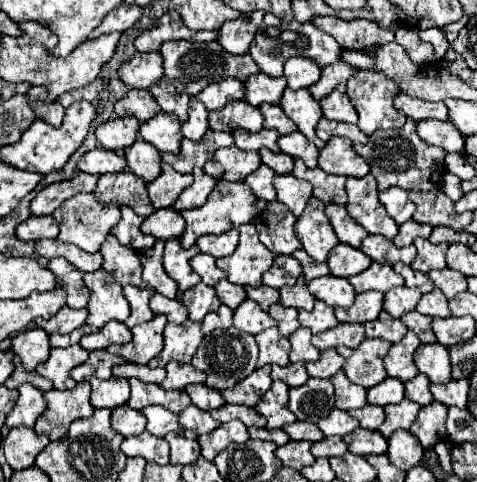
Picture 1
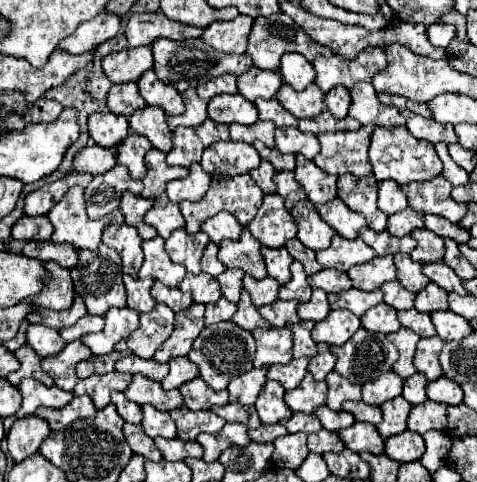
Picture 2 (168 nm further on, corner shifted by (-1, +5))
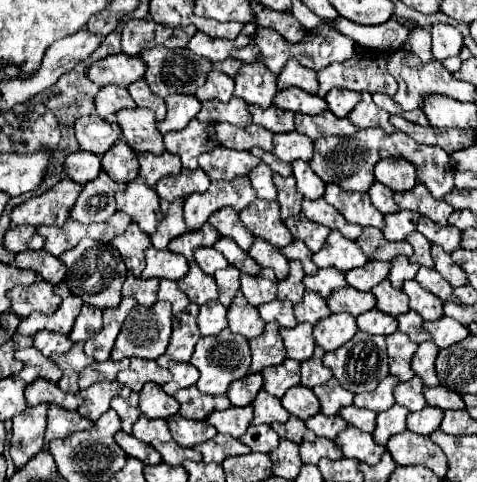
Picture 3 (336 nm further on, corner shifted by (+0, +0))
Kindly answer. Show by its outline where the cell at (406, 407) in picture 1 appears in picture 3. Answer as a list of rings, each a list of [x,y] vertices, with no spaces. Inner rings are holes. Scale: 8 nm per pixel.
[[[394,404],[392,408],[380,412],[378,420],[376,420],[376,430],[372,432],[374,442],[384,446],[390,436],[404,432],[406,430],[406,416],[408,416],[408,410],[398,406],[398,404]]]

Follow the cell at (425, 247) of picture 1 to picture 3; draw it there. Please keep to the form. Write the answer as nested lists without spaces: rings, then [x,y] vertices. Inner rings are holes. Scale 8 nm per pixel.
[[[412,232],[408,238],[406,238],[412,248],[414,248],[414,256],[410,258],[412,262],[420,264],[420,266],[426,266],[426,268],[434,268],[434,258],[430,254],[430,242],[420,234],[420,232]]]

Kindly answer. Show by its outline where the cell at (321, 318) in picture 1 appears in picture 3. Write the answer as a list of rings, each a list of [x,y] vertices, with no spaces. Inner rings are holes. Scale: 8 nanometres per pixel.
[[[306,292],[304,300],[300,304],[294,306],[294,316],[298,322],[308,322],[308,324],[316,324],[318,320],[330,316],[332,312],[326,306],[324,298],[318,298],[318,294],[314,292]]]

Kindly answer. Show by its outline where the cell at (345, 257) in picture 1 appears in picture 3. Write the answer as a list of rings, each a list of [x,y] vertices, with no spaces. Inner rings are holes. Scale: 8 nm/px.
[[[332,232],[326,240],[326,246],[312,256],[312,262],[318,268],[338,268],[340,272],[348,272],[352,268],[364,266],[368,258],[364,256],[362,248],[354,242],[344,238],[340,232]]]

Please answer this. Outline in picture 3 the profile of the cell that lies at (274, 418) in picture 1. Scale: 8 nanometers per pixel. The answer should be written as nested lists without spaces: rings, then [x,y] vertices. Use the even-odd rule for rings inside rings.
[[[264,388],[258,392],[252,406],[254,406],[254,422],[252,424],[274,424],[274,422],[284,424],[290,418],[290,414],[282,408],[280,398],[268,394]]]

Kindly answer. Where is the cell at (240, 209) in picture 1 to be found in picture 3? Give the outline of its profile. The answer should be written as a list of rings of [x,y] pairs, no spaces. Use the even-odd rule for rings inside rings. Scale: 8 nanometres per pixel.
[[[248,176],[234,178],[230,182],[212,182],[210,188],[202,194],[192,194],[184,202],[184,222],[188,230],[202,228],[208,218],[220,210],[220,208],[234,208],[236,212],[242,212],[250,202],[256,200],[254,188],[248,180]]]

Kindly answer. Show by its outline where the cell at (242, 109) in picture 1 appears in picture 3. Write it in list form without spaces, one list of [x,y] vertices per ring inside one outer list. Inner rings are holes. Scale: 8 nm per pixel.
[[[232,98],[230,102],[218,102],[218,100],[206,100],[202,102],[202,110],[196,116],[200,122],[206,124],[218,124],[228,122],[232,126],[248,126],[252,124],[252,114],[248,110],[248,104],[240,98]]]

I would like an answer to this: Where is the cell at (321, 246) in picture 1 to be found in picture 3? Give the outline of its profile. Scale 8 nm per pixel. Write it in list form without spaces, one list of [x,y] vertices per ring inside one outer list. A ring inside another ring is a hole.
[[[304,214],[290,216],[290,218],[284,220],[284,224],[286,224],[288,230],[292,232],[292,236],[294,236],[296,240],[302,240],[312,252],[318,252],[318,250],[324,246],[328,234],[330,234],[330,230],[328,230],[326,226],[304,218]]]

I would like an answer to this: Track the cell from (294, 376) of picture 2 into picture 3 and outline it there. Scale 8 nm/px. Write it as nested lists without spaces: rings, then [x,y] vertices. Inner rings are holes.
[[[286,358],[282,366],[262,370],[262,376],[264,376],[264,388],[270,394],[282,398],[288,388],[300,384],[300,362]]]

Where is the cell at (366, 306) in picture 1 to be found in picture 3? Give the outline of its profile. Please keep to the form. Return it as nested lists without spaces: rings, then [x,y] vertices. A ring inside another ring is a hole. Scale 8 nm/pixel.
[[[350,286],[336,290],[326,302],[330,312],[348,312],[352,316],[360,316],[362,312],[368,312],[376,306],[376,298],[372,292],[358,292]]]

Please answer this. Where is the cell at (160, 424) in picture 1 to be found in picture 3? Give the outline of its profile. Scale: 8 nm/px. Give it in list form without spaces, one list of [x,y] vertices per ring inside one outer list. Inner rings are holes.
[[[140,416],[134,424],[134,432],[132,432],[138,440],[150,444],[154,440],[160,440],[160,442],[170,442],[172,436],[170,436],[170,430],[168,430],[168,424],[166,420],[150,420],[146,416]]]

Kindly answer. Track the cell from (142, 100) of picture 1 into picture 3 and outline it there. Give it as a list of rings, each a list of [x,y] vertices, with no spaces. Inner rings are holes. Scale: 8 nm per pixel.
[[[120,86],[100,88],[100,92],[94,98],[94,104],[96,104],[98,116],[104,118],[104,120],[112,120],[114,114],[120,112],[120,110],[136,108],[136,102],[130,98],[128,90],[120,88]]]

